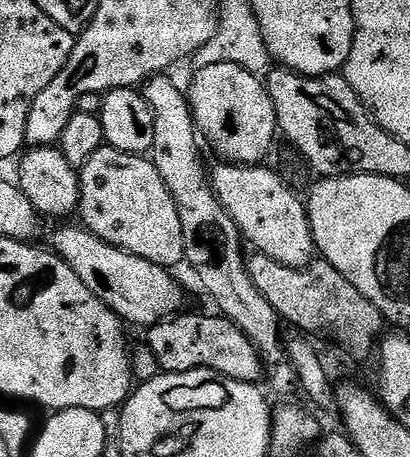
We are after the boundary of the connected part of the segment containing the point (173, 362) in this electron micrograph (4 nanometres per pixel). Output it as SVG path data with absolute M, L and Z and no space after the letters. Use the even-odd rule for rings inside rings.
M180 313L146 328L146 350L151 351L164 372L185 373L207 367L225 377L233 377L233 381L258 384L262 375L264 378L263 358L257 353L253 343L245 337L245 333L241 333L241 329L233 325L233 321L223 318L218 313L187 314Z

